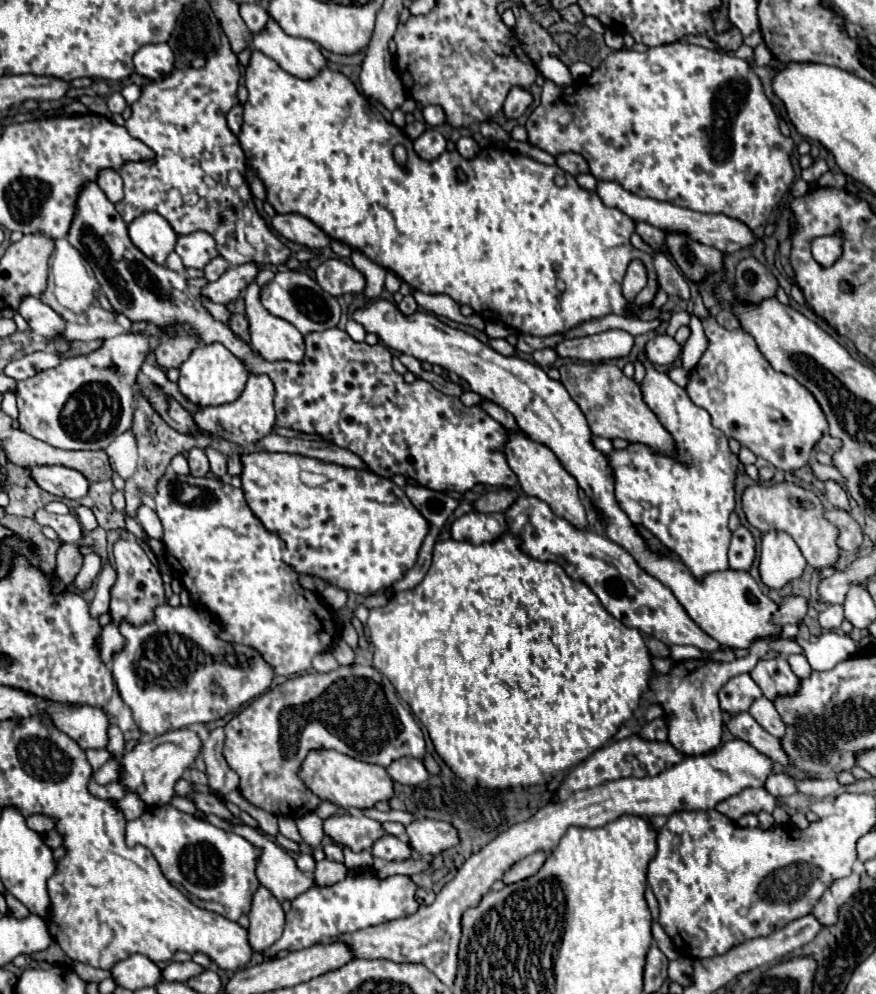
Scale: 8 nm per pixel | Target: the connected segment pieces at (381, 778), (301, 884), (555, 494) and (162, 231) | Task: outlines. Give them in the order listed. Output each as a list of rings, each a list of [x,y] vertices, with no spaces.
[[[312,750],[302,764],[300,776],[304,784],[322,800],[330,800],[340,808],[374,808],[376,802],[386,802],[394,796],[392,778],[382,766],[354,760],[336,750]]]
[[[236,824],[232,830],[238,836],[244,836],[252,846],[260,848],[258,864],[256,864],[256,876],[264,888],[268,888],[278,902],[284,900],[294,900],[302,892],[314,886],[312,876],[302,874],[296,868],[294,858],[284,852],[274,840],[268,836],[260,834],[258,830],[246,826],[246,824]]]
[[[508,432],[508,444],[506,444],[506,458],[510,468],[514,470],[514,474],[518,476],[520,488],[524,494],[528,496],[536,496],[540,500],[544,500],[552,512],[564,520],[568,520],[574,528],[584,530],[588,526],[586,520],[586,510],[578,498],[578,482],[572,474],[568,474],[562,464],[558,462],[558,458],[554,456],[554,452],[550,448],[546,448],[544,444],[524,436],[524,434],[514,434]]]
[[[146,212],[144,216],[132,220],[132,224],[128,224],[128,234],[134,246],[158,264],[166,262],[178,240],[178,234],[168,224],[168,220],[156,212]]]

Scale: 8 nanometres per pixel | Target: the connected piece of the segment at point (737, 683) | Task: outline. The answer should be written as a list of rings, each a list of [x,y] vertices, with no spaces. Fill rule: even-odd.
[[[740,674],[736,678],[730,678],[724,688],[718,692],[720,696],[720,708],[724,712],[744,712],[752,700],[760,698],[760,686],[750,678],[750,674]]]

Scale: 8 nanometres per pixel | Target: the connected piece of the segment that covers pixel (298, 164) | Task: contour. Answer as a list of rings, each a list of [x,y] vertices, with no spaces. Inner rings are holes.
[[[254,50],[252,60],[246,68],[246,88],[248,88],[248,102],[244,104],[244,124],[242,132],[238,136],[240,146],[246,154],[248,164],[256,170],[260,180],[264,182],[268,202],[278,214],[302,214],[310,218],[316,226],[320,226],[330,238],[340,240],[348,244],[354,250],[364,252],[372,262],[384,266],[386,270],[394,272],[398,278],[402,278],[406,284],[410,284],[414,290],[422,290],[426,294],[448,294],[454,302],[458,304],[468,304],[478,316],[482,316],[488,322],[502,322],[510,328],[514,328],[520,334],[530,334],[530,336],[552,336],[566,332],[570,328],[576,328],[582,322],[602,318],[610,312],[614,314],[624,314],[626,312],[626,298],[622,294],[622,280],[626,274],[626,268],[632,260],[642,260],[642,264],[648,270],[648,284],[640,290],[636,296],[638,306],[648,306],[652,304],[656,290],[658,290],[658,280],[656,280],[656,270],[654,262],[646,252],[636,250],[630,244],[630,234],[634,232],[634,222],[620,212],[618,208],[604,206],[600,196],[596,192],[584,190],[576,184],[574,176],[564,172],[558,166],[546,166],[540,164],[528,156],[522,156],[514,150],[508,148],[498,148],[498,146],[486,146],[480,150],[480,154],[472,160],[464,160],[458,152],[444,152],[440,158],[428,162],[422,160],[414,148],[410,138],[406,138],[394,124],[388,124],[384,116],[368,102],[366,96],[362,96],[356,86],[340,72],[332,72],[330,68],[324,68],[316,78],[312,80],[298,80],[284,72],[272,58],[264,56],[262,52]],[[396,144],[402,144],[408,150],[408,170],[400,168],[396,160],[392,158],[392,150]],[[456,170],[462,170],[466,174],[466,182],[456,180]]]

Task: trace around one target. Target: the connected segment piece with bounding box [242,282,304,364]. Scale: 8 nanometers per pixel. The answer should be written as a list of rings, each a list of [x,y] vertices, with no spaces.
[[[250,282],[244,288],[242,298],[246,302],[246,316],[248,316],[248,322],[250,322],[252,348],[268,362],[288,360],[288,362],[298,362],[300,364],[300,360],[304,358],[304,336],[300,334],[300,330],[296,330],[286,320],[280,320],[280,318],[266,312],[266,308],[260,304],[260,286],[256,282]]]

